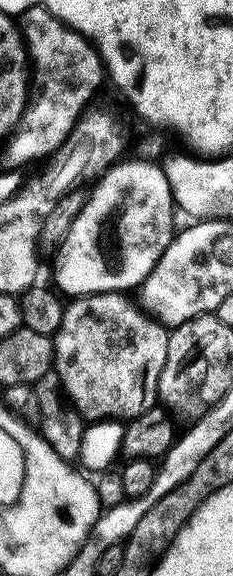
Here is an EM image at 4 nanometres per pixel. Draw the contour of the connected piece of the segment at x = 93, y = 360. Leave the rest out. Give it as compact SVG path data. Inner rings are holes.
M123 293L84 295L63 308L60 325L53 334L55 362L60 388L70 406L87 421L130 421L156 406L161 369L165 369L168 328L138 306L127 304Z

